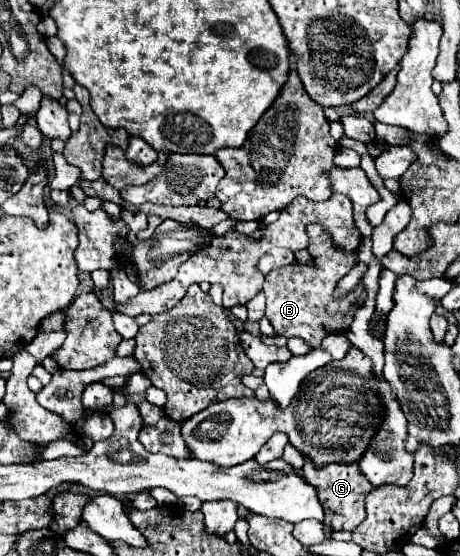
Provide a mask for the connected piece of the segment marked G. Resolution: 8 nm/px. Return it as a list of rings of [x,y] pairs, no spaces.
[[[305,460],[303,466],[305,478],[315,486],[319,494],[319,502],[325,510],[325,524],[329,524],[333,530],[349,530],[353,532],[365,518],[365,496],[375,488],[367,478],[363,478],[363,472],[357,464],[329,464],[321,470],[317,470],[311,460]]]

